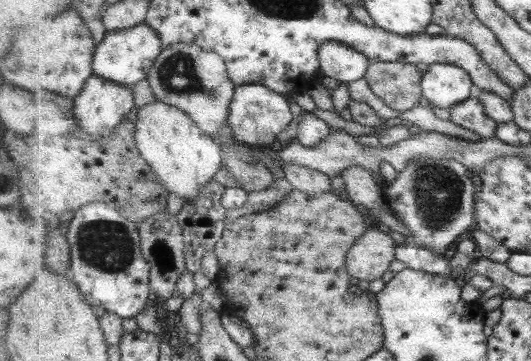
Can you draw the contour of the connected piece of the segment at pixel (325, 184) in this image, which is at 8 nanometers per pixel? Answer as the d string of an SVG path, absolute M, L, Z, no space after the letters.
M287 165L283 166L285 178L300 191L308 195L322 195L332 191L330 176L304 165Z

